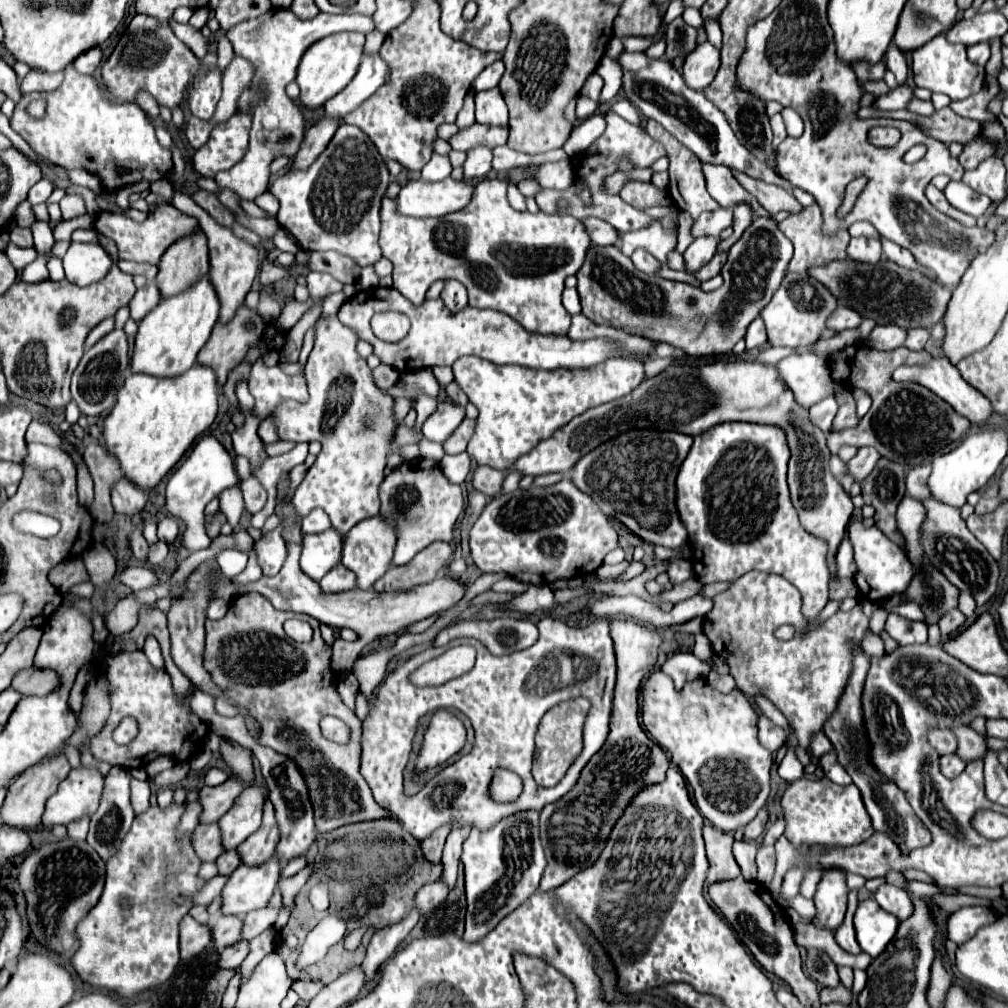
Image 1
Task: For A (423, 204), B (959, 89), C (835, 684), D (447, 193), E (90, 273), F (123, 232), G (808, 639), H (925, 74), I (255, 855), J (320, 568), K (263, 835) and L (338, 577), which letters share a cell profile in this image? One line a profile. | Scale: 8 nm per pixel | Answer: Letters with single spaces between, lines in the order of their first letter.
A D
B H
C G
E
F
I K
J
L

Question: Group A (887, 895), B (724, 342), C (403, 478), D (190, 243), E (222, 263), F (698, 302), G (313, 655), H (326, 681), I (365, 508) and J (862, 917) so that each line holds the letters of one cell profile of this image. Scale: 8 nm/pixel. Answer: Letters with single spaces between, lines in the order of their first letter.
A
B F
C
D
E
G H
I
J

